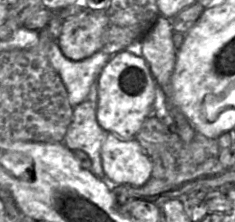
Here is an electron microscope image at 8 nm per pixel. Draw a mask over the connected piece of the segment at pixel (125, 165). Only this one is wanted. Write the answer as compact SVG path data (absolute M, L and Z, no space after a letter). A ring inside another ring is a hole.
M107 133L101 159L108 180L116 184L140 187L152 178L153 162L136 138L124 140Z

